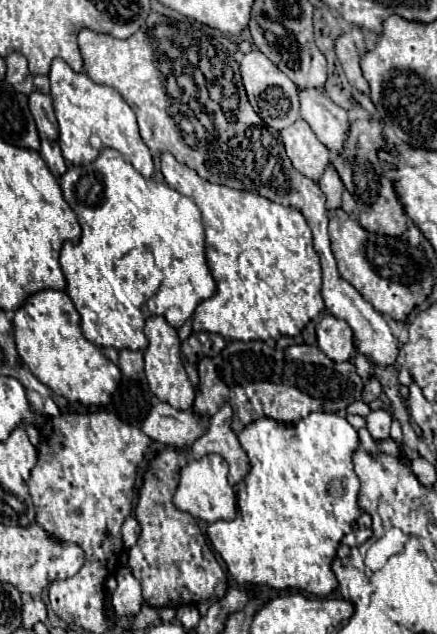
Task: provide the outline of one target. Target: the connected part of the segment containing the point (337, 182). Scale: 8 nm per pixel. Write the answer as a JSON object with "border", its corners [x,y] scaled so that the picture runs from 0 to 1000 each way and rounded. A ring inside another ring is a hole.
{"border":[[[753,260],[739,273],[739,279],[730,282],[730,298],[744,304],[748,311],[748,330],[771,330],[780,326],[780,304],[785,304],[785,289],[771,276],[771,270]]]}

